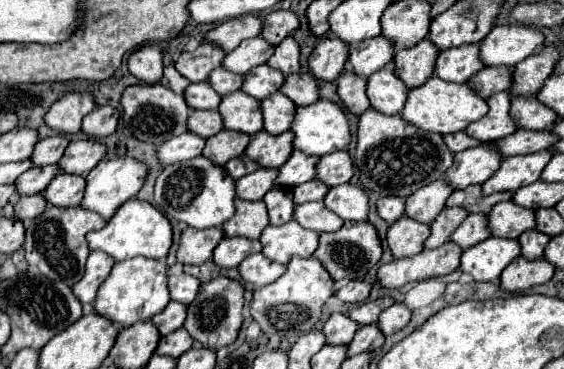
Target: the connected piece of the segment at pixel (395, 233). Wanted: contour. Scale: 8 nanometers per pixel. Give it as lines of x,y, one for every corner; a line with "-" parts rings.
403,216
391,224
387,232
387,242
395,258
415,256
423,250
423,242
429,238
429,234
431,234
429,224

